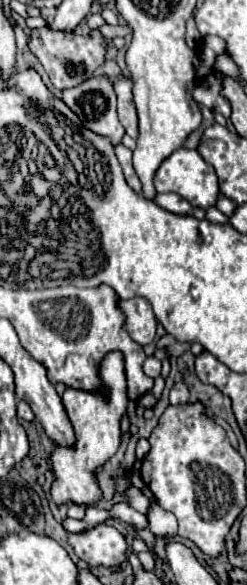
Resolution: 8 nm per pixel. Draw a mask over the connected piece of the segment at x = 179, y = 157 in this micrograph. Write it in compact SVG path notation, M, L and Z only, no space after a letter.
M179 148L175 150L169 158L163 160L163 164L157 168L155 178L153 178L155 190L157 192L173 192L183 196L185 200L189 200L191 204L207 210L209 206L215 206L217 196L219 196L219 186L217 186L217 174L213 170L211 164L207 164L197 150L189 150L189 148Z

